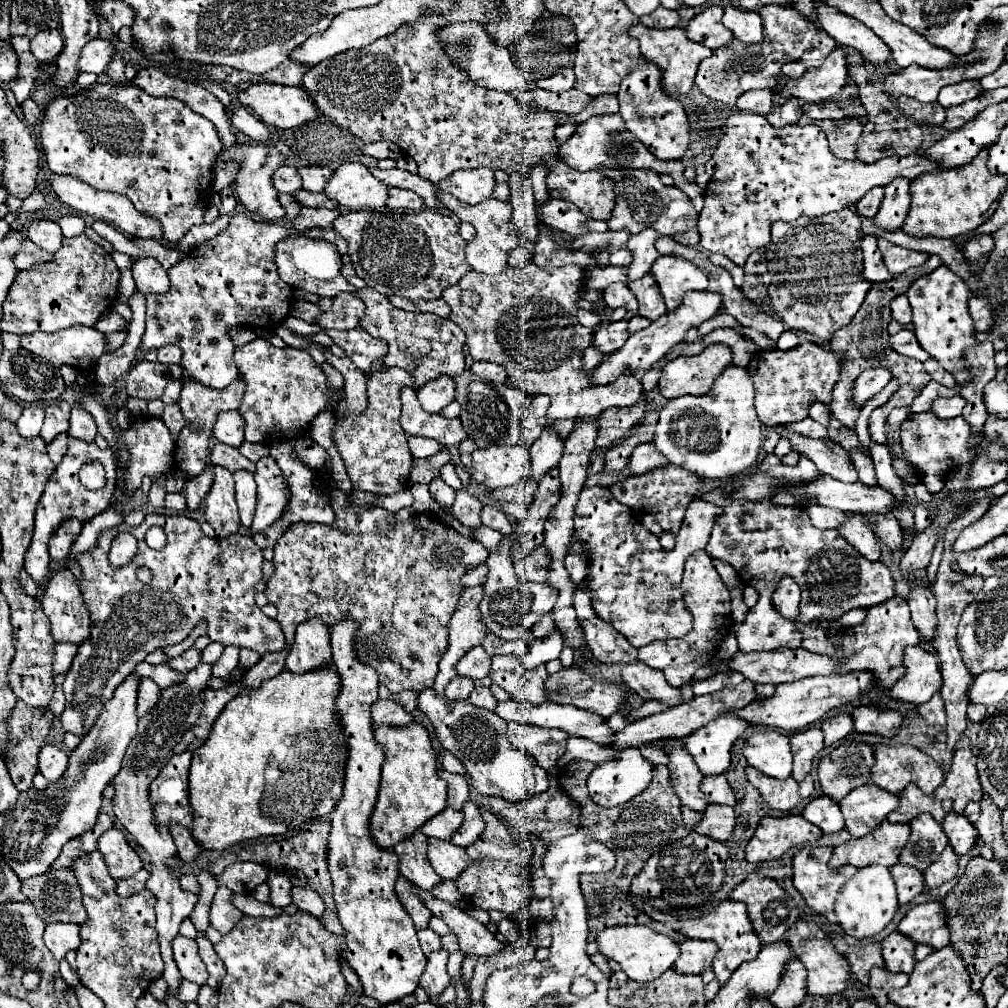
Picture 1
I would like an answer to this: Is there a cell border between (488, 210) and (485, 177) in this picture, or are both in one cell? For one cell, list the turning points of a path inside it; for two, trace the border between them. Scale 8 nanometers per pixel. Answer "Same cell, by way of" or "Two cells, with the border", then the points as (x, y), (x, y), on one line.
Two cells, with the border (440, 192), (450, 193), (459, 201), (464, 201), (471, 205), (482, 203), (493, 196)

